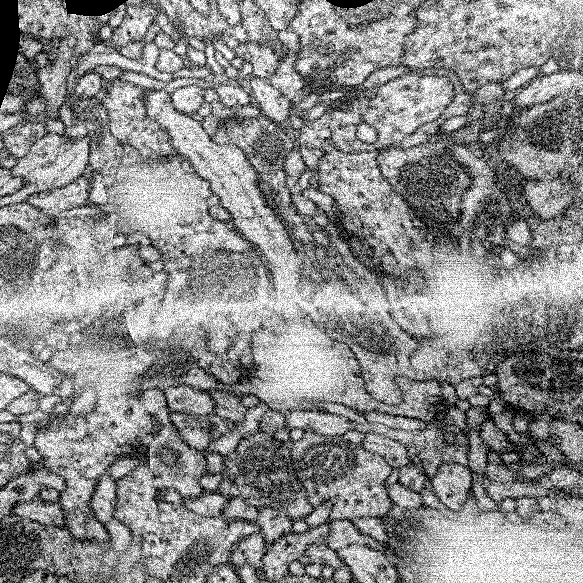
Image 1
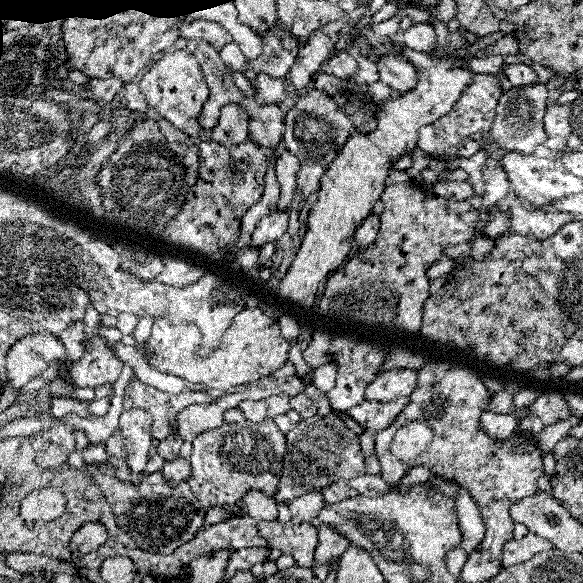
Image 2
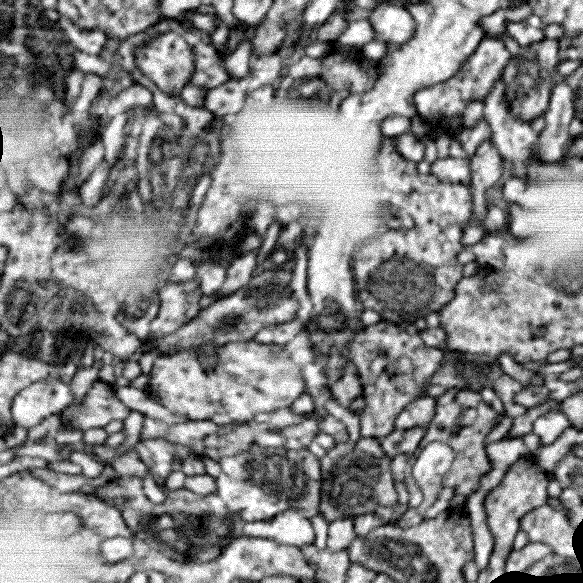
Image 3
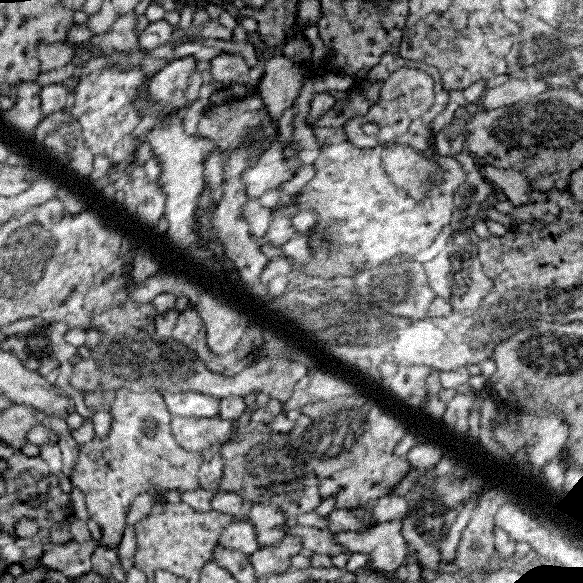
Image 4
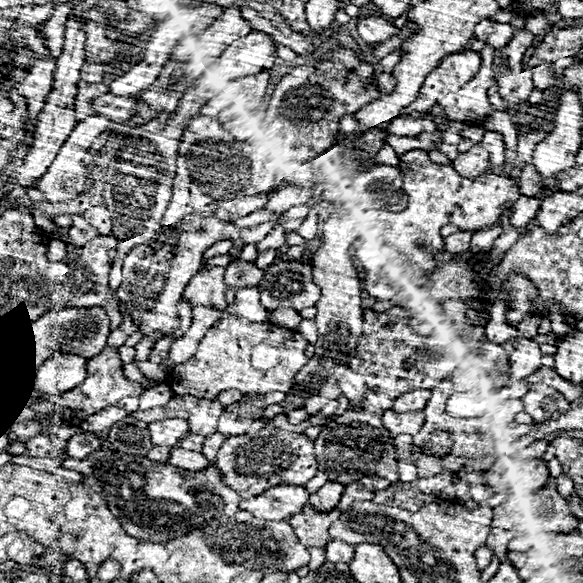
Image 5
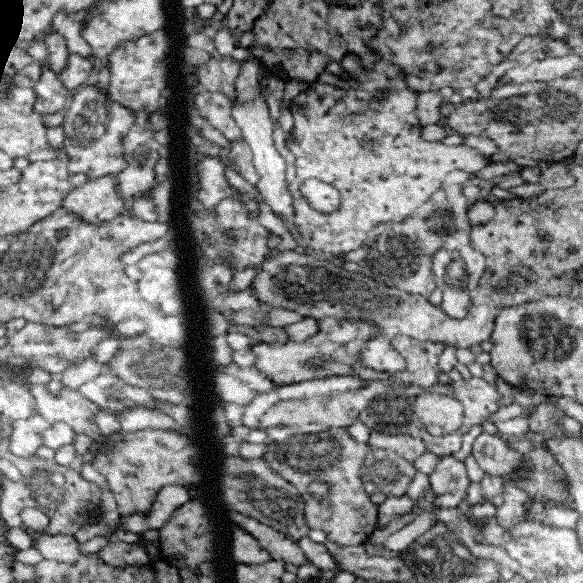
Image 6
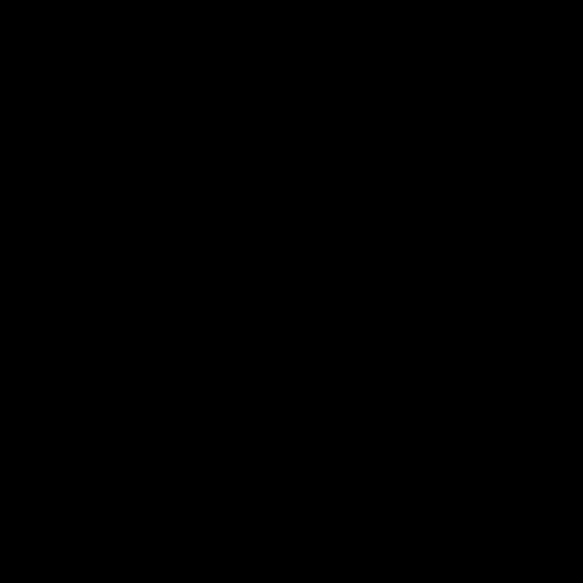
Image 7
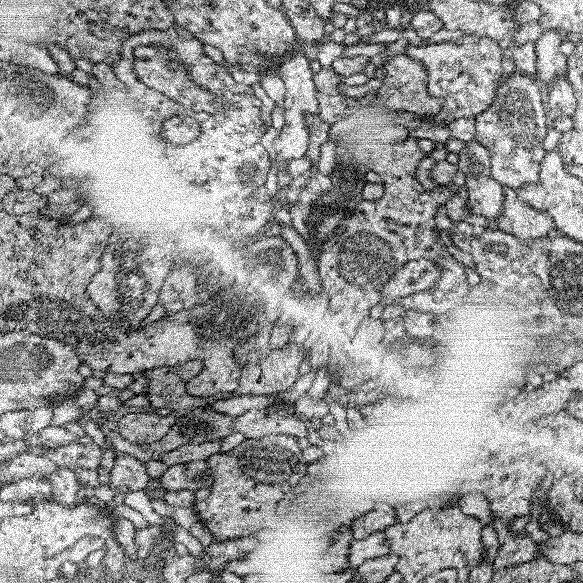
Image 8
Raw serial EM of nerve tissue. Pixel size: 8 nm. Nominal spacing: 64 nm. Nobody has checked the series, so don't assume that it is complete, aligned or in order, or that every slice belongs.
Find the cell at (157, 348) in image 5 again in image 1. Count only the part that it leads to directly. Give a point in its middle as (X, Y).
(463, 390)

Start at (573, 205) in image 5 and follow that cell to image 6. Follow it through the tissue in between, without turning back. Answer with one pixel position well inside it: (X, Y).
(95, 202)

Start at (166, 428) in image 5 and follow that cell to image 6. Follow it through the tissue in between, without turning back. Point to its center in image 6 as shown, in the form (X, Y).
(449, 475)

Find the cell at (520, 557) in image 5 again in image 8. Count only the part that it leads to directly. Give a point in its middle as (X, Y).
(571, 547)

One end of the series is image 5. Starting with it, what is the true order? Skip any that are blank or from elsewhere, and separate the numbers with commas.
5, 3, 2, 1, 4, 8, 6

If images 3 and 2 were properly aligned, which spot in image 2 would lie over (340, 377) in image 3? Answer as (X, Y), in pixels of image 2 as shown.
(314, 346)

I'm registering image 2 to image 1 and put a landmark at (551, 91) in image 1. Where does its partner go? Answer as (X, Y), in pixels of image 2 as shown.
(56, 101)

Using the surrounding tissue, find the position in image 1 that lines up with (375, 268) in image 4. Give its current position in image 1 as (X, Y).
(396, 277)

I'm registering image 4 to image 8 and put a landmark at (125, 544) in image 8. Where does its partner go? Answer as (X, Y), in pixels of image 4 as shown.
(468, 518)

